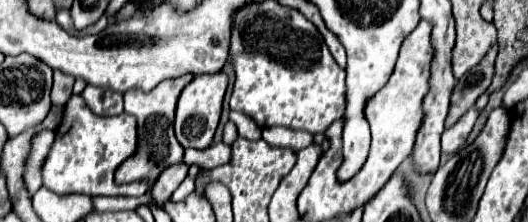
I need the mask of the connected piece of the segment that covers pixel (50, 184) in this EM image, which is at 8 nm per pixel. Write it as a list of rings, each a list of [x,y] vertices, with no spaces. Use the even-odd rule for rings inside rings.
[[[81,95],[69,97],[69,105],[63,107],[61,125],[55,131],[55,141],[41,167],[43,185],[59,195],[83,193],[83,195],[129,195],[141,197],[147,193],[147,183],[117,185],[113,175],[117,167],[137,149],[137,125],[127,113],[112,117],[95,115]]]

